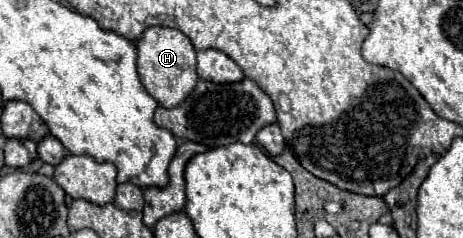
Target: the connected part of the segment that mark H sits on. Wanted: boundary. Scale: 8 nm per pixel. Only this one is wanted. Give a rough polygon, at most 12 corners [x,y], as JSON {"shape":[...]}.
{"shape":[[176,28],[138,40],[138,74],[162,106],[196,86],[196,50]]}

